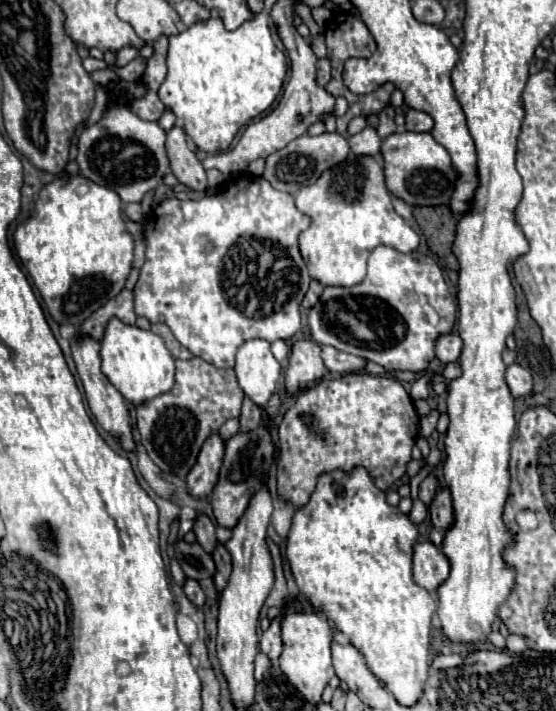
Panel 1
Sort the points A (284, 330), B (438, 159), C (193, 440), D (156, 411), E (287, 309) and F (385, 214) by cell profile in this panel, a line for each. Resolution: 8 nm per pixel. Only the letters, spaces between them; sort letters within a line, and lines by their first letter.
A E
B
C D
F

